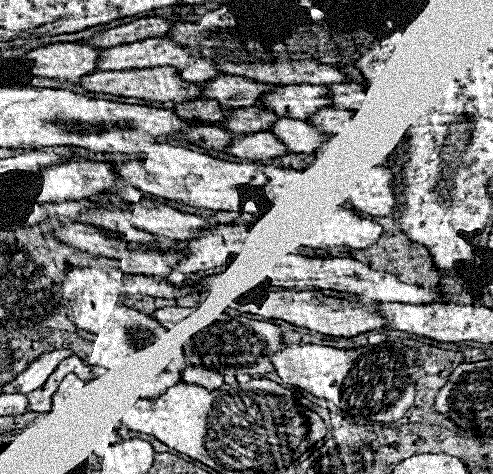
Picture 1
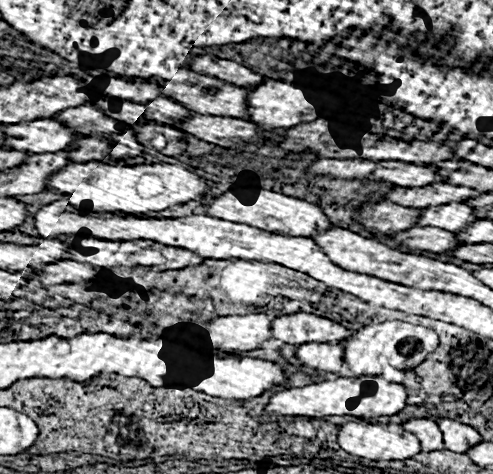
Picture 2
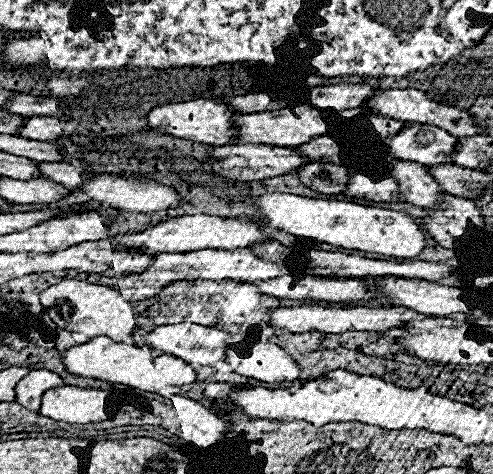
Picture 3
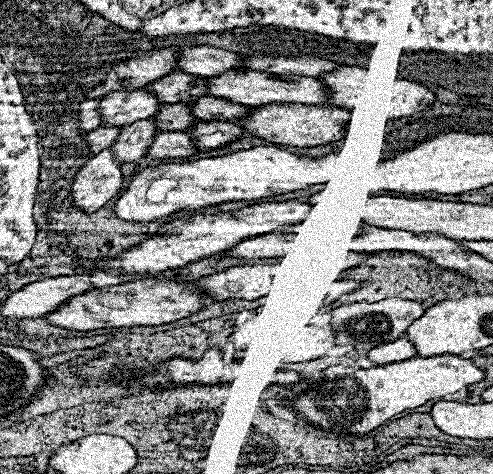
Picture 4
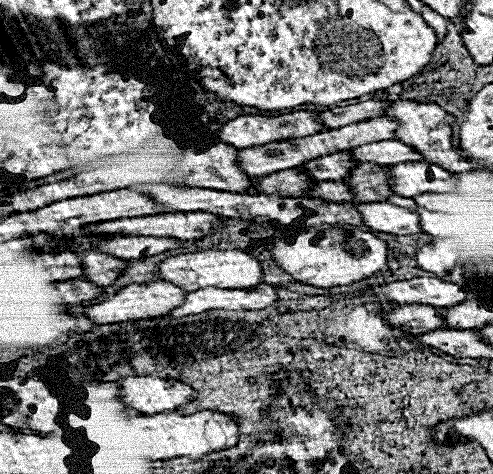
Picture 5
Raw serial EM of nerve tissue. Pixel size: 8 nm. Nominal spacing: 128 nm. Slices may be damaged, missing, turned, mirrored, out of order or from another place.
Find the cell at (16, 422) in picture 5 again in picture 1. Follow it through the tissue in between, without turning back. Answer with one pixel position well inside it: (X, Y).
(113, 338)

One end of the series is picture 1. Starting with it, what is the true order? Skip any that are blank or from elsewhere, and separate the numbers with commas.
1, 4, 3, 2, 5

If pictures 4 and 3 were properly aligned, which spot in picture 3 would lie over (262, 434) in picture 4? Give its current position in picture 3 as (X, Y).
(309, 458)

